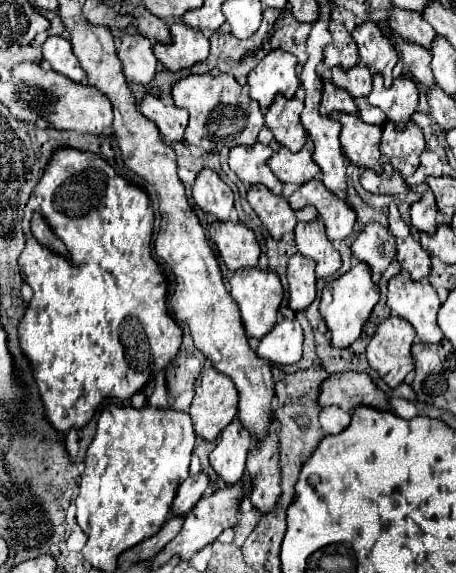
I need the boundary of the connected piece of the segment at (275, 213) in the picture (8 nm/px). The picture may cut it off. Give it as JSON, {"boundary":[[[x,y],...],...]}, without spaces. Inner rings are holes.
{"boundary":[[[255,184],[251,186],[247,200],[275,240],[281,240],[285,234],[293,232],[297,214],[295,210],[291,210],[289,202],[283,196],[269,192],[269,188],[265,188],[263,184]]]}

